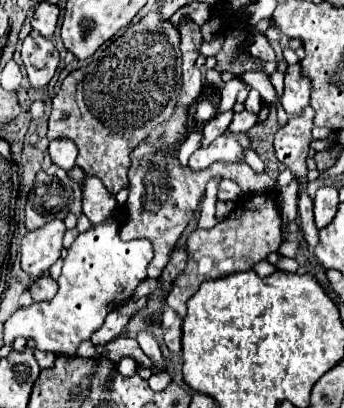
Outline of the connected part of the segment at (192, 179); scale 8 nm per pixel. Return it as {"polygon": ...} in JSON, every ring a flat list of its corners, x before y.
{"polygon":[[182,18,180,20,180,50,182,50,182,90,176,100,176,108,172,116,164,122,160,122,138,146,132,150,134,164,130,166,128,178,130,178,130,192,126,198,126,218,120,226,120,238,122,240,134,240,134,238,148,238,154,246,154,258,150,264,150,278,158,278,162,274,162,268,168,264,168,258,182,236,184,228,192,220,194,212,200,206,200,200,204,196,206,184,212,178,232,178,238,180,238,186,244,190,244,194,254,194,254,192,268,192,274,186,274,180,266,172,256,174,248,164,222,164,216,162,214,168,204,168,204,170,192,170,192,168,182,168,178,162,178,152,180,144,188,136,186,128,186,118,188,118,188,108,192,102,200,96,202,92,202,72,194,66,194,60,198,58,196,48,202,42,202,36,198,32,200,28,190,20]]}

